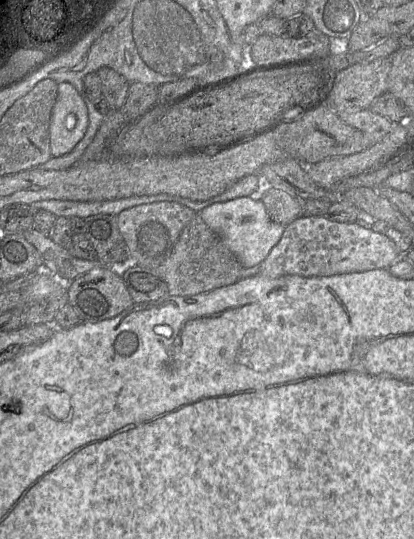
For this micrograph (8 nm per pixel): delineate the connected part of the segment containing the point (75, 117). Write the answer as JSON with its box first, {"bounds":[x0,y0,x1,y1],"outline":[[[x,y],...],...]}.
{"bounds":[49,83,88,156],"outline":[[[57,83],[57,96],[49,121],[51,156],[69,153],[83,138],[88,113],[81,94],[69,83]]]}

